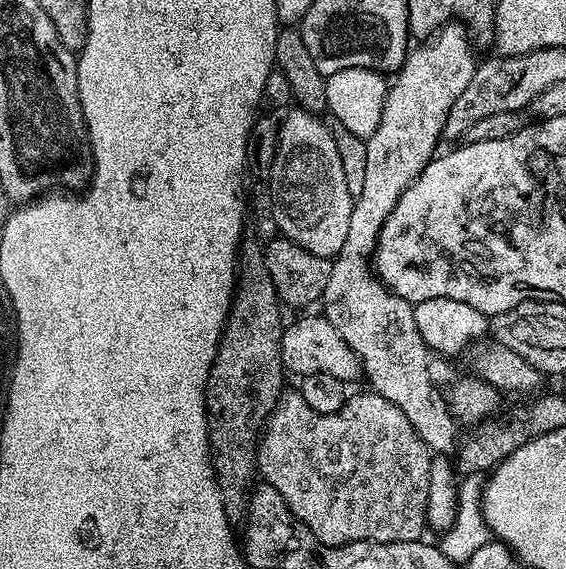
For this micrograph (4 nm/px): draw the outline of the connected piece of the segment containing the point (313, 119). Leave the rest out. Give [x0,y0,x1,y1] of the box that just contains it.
[268,107,355,259]

